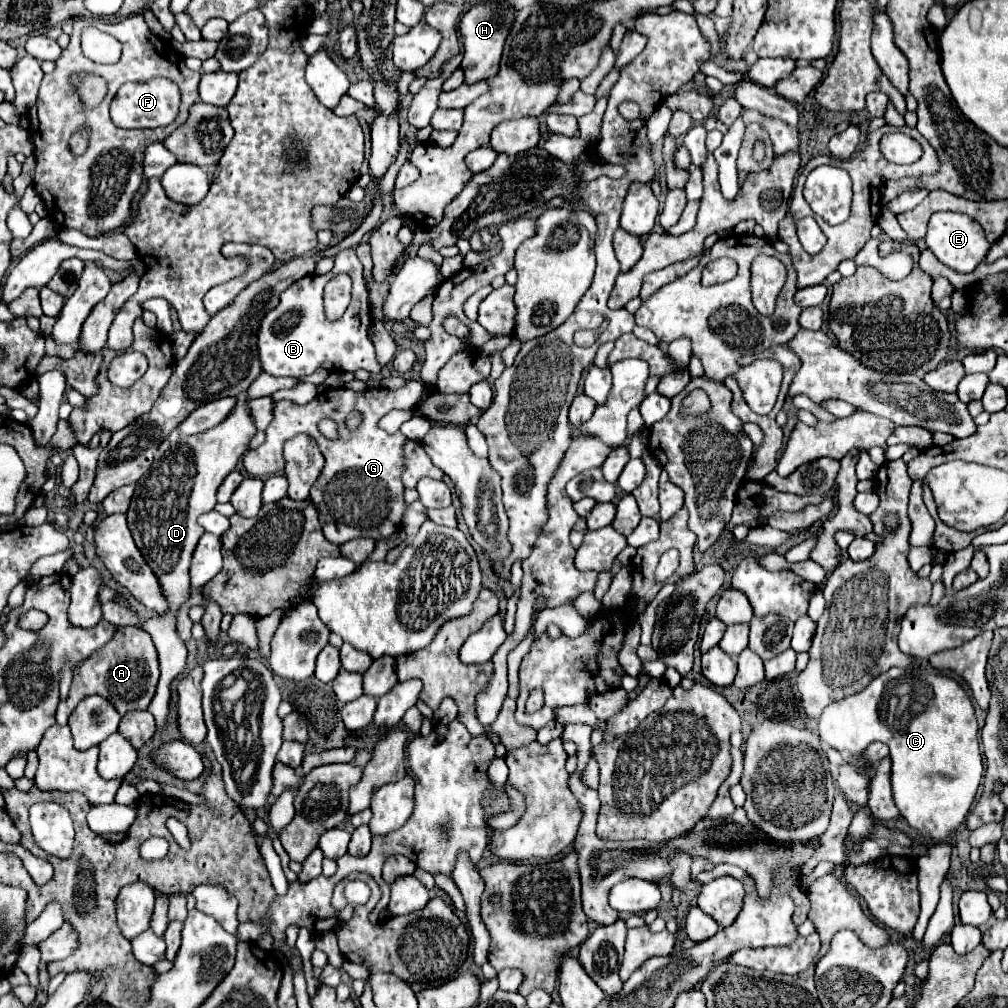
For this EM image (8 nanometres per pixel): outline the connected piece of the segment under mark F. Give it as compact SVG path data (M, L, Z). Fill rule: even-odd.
M152 78L150 82L128 82L112 100L110 116L120 128L160 128L174 122L180 106L180 92L168 78Z

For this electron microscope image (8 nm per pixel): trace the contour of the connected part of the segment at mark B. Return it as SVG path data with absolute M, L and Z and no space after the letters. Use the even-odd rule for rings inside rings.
M352 248L340 250L336 254L334 268L328 274L324 276L310 274L294 282L290 288L282 292L280 304L262 318L258 328L258 356L262 372L272 376L302 378L316 372L322 366L326 370L344 370L344 372L354 372L358 368L364 368L370 374L378 374L374 344L368 338L370 324L372 318L370 318L366 284L362 276L362 264ZM338 274L348 274L352 278L352 302L340 320L328 322L324 316L322 294L326 282L330 282ZM362 296L364 296L364 318L362 318Z

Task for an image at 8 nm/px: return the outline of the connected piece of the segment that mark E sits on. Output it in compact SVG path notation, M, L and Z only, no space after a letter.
M938 212L928 222L926 246L936 254L936 258L956 272L972 272L988 254L990 242L984 238L982 226L962 212Z

